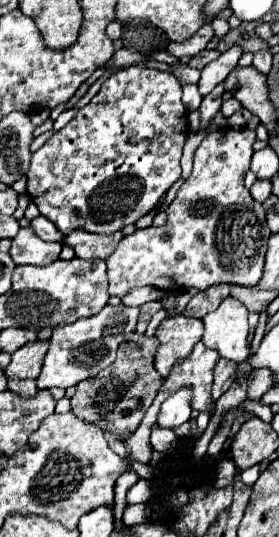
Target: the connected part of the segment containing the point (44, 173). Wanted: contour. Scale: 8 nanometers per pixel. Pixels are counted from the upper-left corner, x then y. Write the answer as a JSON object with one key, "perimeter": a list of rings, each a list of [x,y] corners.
{"perimeter":[[[127,67],[127,69],[119,69],[115,71],[103,85],[101,91],[85,105],[77,111],[77,115],[57,133],[51,135],[51,139],[31,157],[31,167],[27,173],[27,193],[31,197],[31,201],[37,205],[37,209],[41,211],[43,217],[47,217],[49,221],[53,221],[57,225],[57,229],[61,229],[61,233],[69,235],[71,231],[83,229],[89,233],[115,233],[121,231],[125,225],[133,225],[137,223],[137,219],[141,219],[143,215],[147,215],[149,211],[153,211],[159,203],[159,199],[167,193],[167,189],[181,177],[181,153],[183,153],[183,145],[189,133],[189,121],[187,121],[187,109],[181,103],[181,83],[175,79],[173,73],[169,71],[159,71],[159,69],[151,69],[151,67]]]}

